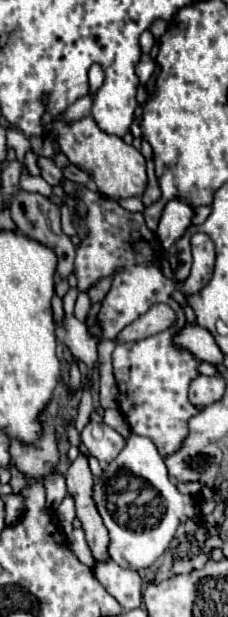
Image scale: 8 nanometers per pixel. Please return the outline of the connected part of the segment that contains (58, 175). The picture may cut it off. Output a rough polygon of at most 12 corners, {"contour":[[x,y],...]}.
{"contour":[[39,157],[41,176],[50,185],[61,184],[63,171],[51,159]]}

